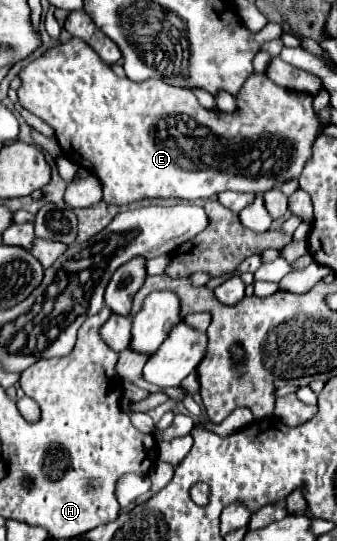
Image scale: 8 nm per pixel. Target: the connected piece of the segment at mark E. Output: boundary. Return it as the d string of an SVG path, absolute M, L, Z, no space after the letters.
M69 38L67 42L59 42L57 46L49 48L45 54L41 54L39 58L35 58L33 62L29 62L25 68L21 68L19 72L19 78L21 78L21 88L17 90L17 96L19 96L19 102L29 110L33 112L35 116L39 116L41 120L45 120L53 130L55 130L55 136L59 140L59 146L63 150L63 156L67 160L71 160L73 164L77 164L79 168L91 172L93 176L99 178L101 186L103 186L103 200L107 204L117 204L117 206L123 206L123 204L133 204L133 202L139 202L143 198L181 198L181 200L199 200L199 198L211 198L211 196L217 196L225 190L235 190L235 192L253 192L253 194L259 194L259 192L267 192L269 188L273 186L279 186L283 180L291 180L291 178L299 178L307 158L311 156L311 146L317 138L317 134L321 132L321 122L319 122L319 114L313 112L313 98L311 94L299 94L295 90L287 90L287 88L281 88L277 86L275 82L271 82L265 74L253 74L243 90L239 92L239 98L237 98L237 112L235 114L225 114L225 112L211 112L211 110L205 110L195 94L191 90L183 90L183 88L175 88L171 84L165 84L163 80L147 80L147 82L131 82L129 78L119 78L109 64L105 64L99 54L83 40L79 38Z

